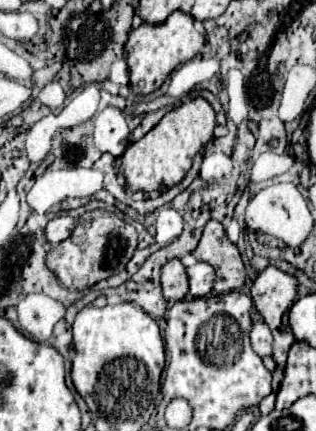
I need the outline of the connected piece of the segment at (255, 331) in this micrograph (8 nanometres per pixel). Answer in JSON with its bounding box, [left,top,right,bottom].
[250,320,272,358]

